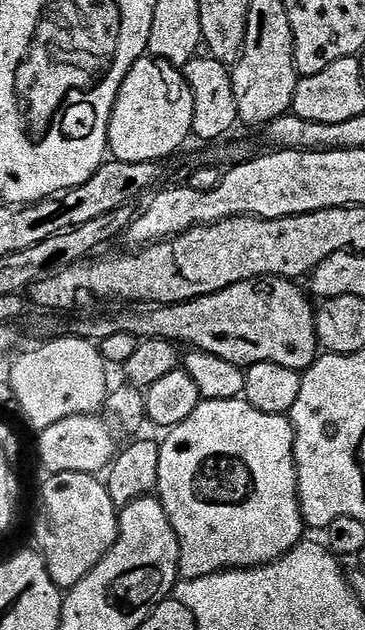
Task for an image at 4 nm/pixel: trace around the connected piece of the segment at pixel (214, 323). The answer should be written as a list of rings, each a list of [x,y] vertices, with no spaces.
[[[256,277],[253,281],[240,281],[220,289],[218,293],[196,297],[194,301],[149,307],[146,313],[125,311],[110,317],[85,317],[74,324],[65,322],[61,315],[30,316],[29,333],[41,337],[37,339],[64,335],[94,343],[110,335],[135,335],[138,339],[154,337],[202,349],[242,367],[270,361],[279,363],[279,367],[304,371],[311,368],[319,356],[317,315],[310,294],[297,285],[300,284],[288,277]]]

